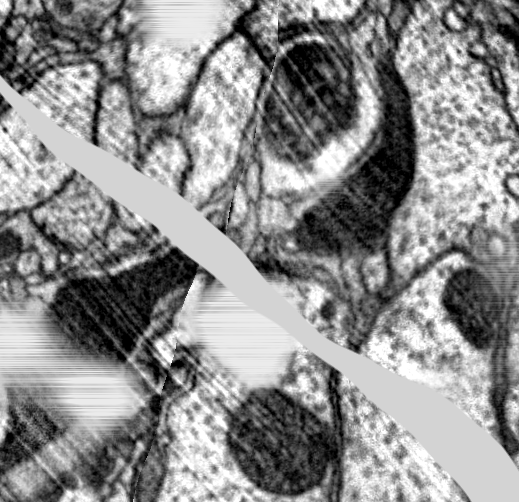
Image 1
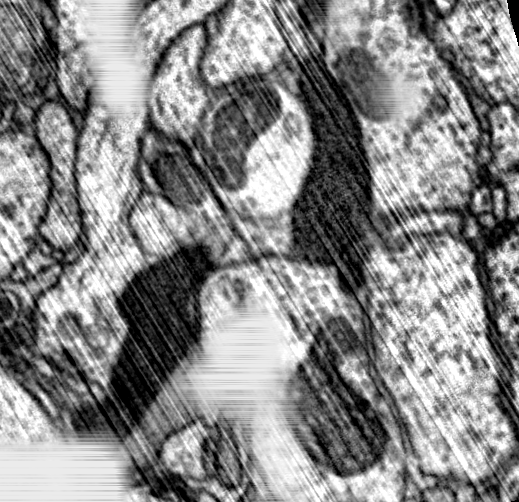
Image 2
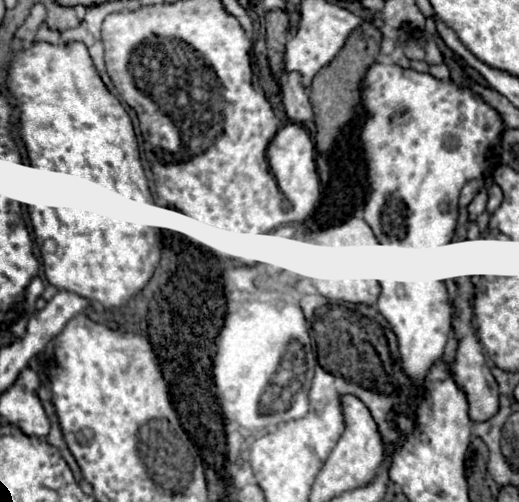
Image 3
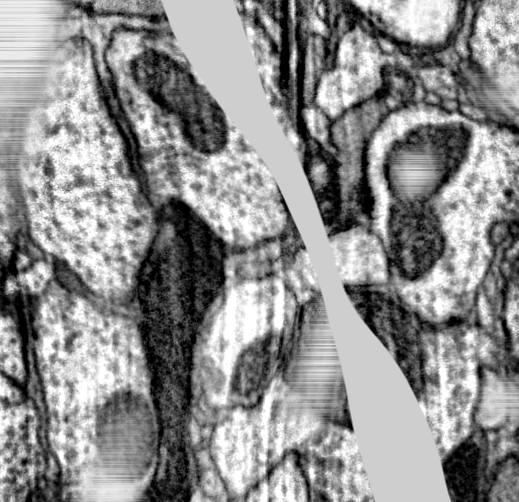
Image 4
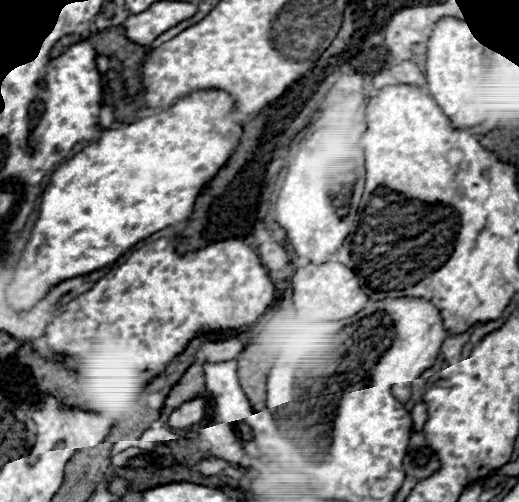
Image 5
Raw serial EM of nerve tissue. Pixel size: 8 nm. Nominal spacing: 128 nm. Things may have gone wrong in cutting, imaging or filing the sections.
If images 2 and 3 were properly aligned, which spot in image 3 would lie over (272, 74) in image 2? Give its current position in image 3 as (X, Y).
(255, 444)

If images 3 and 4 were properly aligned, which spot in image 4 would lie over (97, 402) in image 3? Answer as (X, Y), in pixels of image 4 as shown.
(72, 356)

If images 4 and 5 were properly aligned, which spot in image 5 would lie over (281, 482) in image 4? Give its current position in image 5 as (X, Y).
(453, 118)

